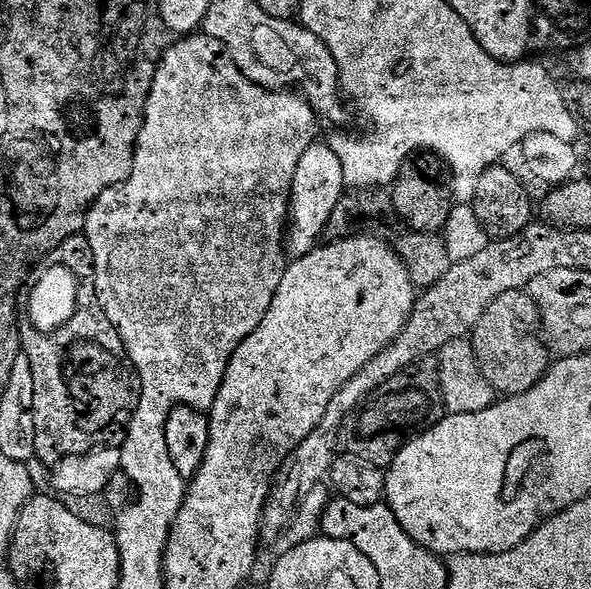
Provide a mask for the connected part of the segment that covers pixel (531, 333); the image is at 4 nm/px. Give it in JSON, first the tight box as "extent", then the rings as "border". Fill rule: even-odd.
{"extent":[469,291,549,397],"border":[[[526,291],[501,294],[501,298],[493,301],[489,310],[481,314],[481,322],[477,322],[469,339],[481,366],[481,374],[485,374],[496,393],[504,397],[525,394],[525,390],[537,386],[548,370],[549,348],[541,339],[539,311]]]}

